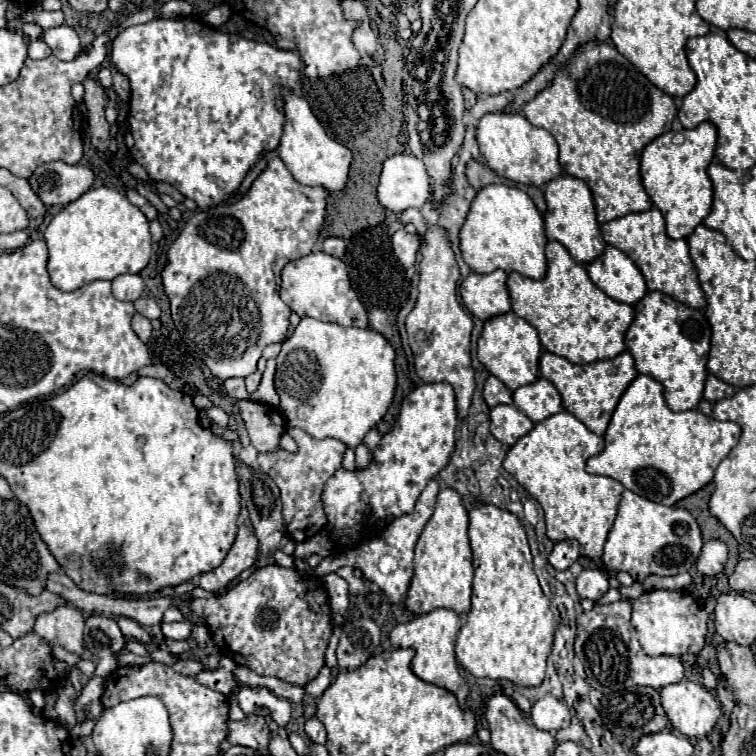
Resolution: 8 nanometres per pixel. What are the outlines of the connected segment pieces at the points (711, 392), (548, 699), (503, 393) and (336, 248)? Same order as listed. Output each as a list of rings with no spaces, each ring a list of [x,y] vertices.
[[[708,375],[706,379],[706,385],[704,385],[704,399],[708,399],[710,403],[716,403],[720,399],[726,399],[726,397],[732,397],[736,393],[736,389],[728,383],[724,383],[722,379],[714,377],[714,375]]]
[[[546,695],[540,701],[536,701],[530,711],[532,723],[542,731],[564,729],[570,725],[570,717],[572,717],[572,713],[566,707],[566,703],[552,695]]]
[[[490,375],[484,383],[484,401],[488,403],[488,407],[500,405],[500,403],[512,405],[512,391],[500,379]]]
[[[328,237],[328,239],[324,239],[324,253],[332,255],[332,257],[342,257],[344,249],[346,249],[344,239],[340,239],[340,237]]]

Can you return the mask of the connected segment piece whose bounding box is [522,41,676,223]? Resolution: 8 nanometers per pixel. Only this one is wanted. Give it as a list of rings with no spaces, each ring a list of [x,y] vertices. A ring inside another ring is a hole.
[[[610,43],[580,45],[554,73],[552,83],[522,105],[522,113],[532,125],[554,135],[564,173],[588,183],[598,223],[652,207],[640,179],[640,157],[650,141],[672,129],[676,105]]]

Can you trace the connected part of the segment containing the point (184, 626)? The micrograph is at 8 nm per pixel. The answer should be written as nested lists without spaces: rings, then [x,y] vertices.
[[[172,623],[172,625],[162,625],[162,633],[168,639],[188,639],[192,631],[192,623]]]

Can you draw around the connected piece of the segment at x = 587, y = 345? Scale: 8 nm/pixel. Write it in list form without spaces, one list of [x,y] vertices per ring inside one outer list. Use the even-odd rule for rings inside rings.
[[[558,241],[546,245],[548,271],[544,279],[528,279],[520,273],[508,275],[508,293],[512,311],[536,327],[540,343],[554,355],[566,357],[572,363],[584,365],[620,355],[624,347],[624,333],[632,323],[632,305],[620,303],[600,291],[588,277],[584,265],[574,261]]]

